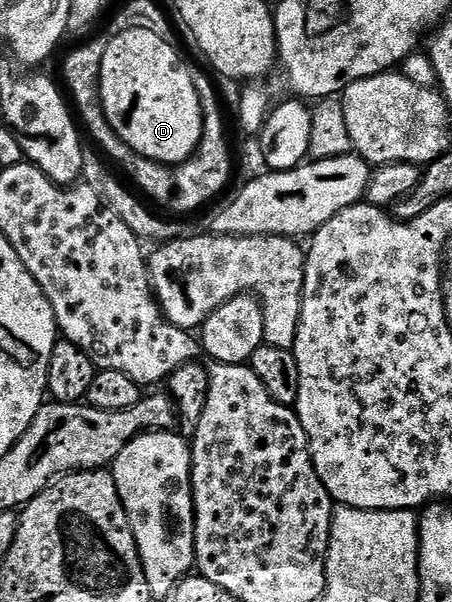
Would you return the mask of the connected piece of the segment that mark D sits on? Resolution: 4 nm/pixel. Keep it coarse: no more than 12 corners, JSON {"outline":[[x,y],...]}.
{"outline":[[155,29],[110,36],[102,109],[143,160],[177,166],[207,124]]}

